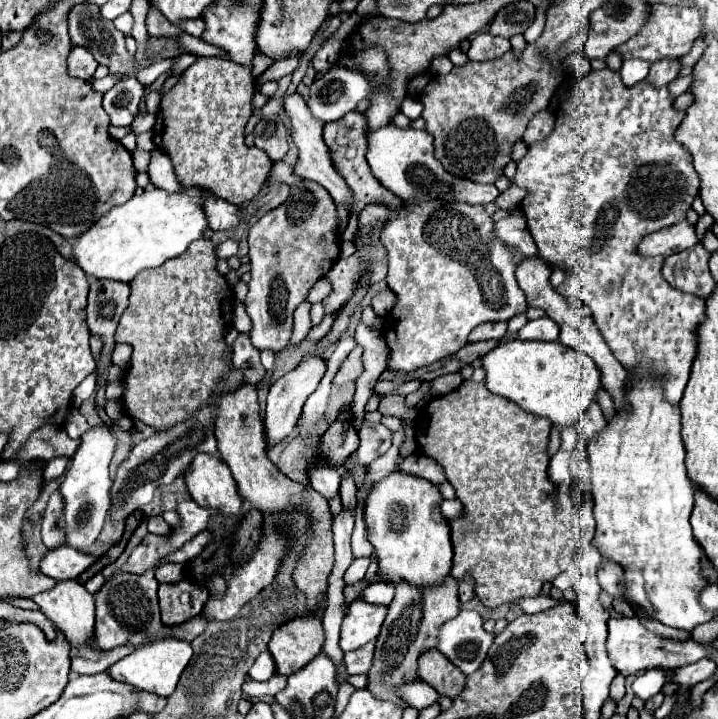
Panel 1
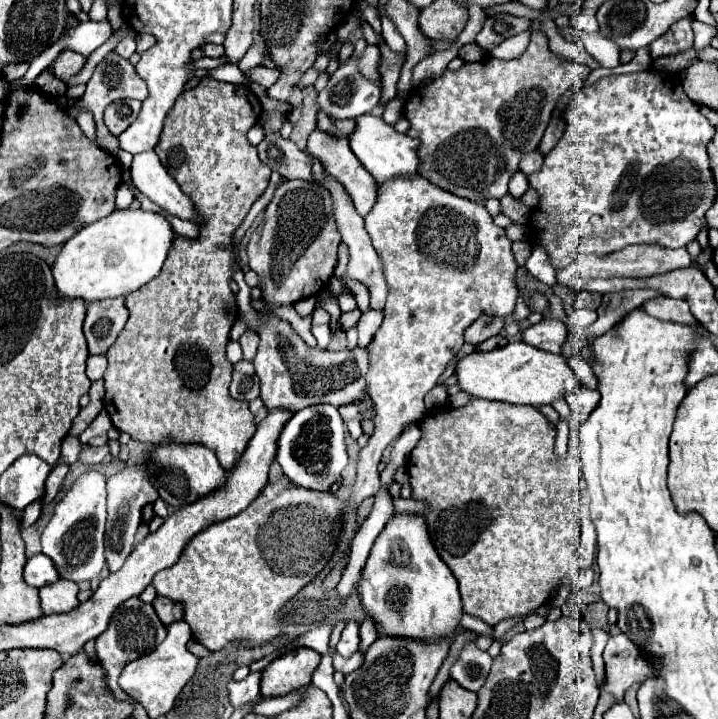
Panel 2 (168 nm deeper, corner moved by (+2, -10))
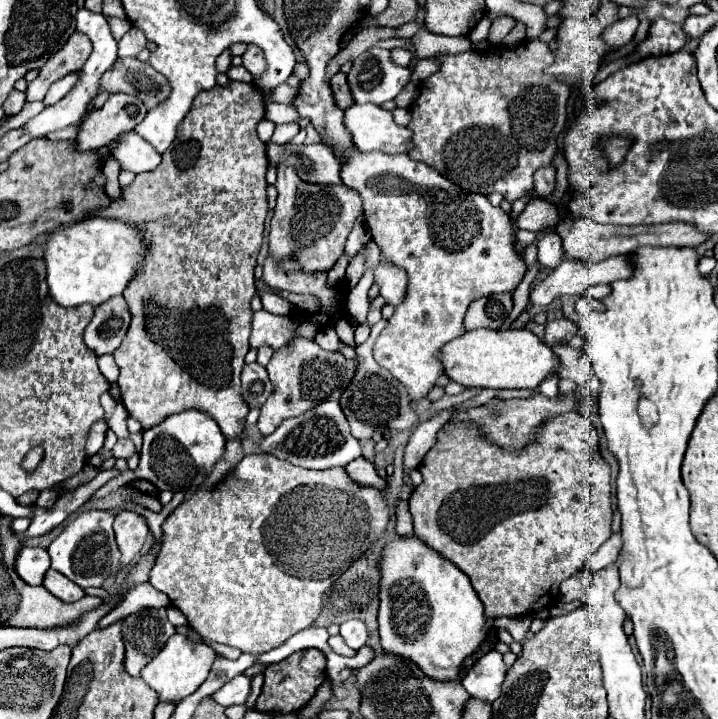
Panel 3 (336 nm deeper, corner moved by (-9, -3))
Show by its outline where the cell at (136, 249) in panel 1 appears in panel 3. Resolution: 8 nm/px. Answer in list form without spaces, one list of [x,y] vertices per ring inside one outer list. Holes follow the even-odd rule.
[[[88,218],[50,234],[44,246],[44,260],[48,264],[50,296],[60,306],[98,306],[112,296],[118,296],[136,276],[142,258],[150,252],[144,232],[128,222],[116,218]]]

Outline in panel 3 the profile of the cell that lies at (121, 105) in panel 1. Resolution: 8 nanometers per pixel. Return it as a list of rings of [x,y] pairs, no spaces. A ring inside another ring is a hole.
[[[114,94],[106,100],[102,110],[92,110],[82,122],[76,136],[80,150],[98,149],[110,140],[118,138],[120,132],[130,132],[146,116],[146,106],[136,96]]]

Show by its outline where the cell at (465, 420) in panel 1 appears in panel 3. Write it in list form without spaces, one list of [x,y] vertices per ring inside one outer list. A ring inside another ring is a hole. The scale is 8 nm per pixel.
[[[566,412],[558,416],[550,416],[544,424],[538,426],[534,432],[534,440],[520,450],[506,450],[496,446],[478,424],[466,424],[466,422],[448,422],[444,424],[438,434],[436,434],[436,444],[430,448],[430,452],[424,456],[420,464],[420,474],[422,474],[422,484],[412,492],[408,504],[410,504],[410,514],[414,518],[414,532],[436,552],[440,552],[444,558],[454,562],[472,582],[478,598],[484,604],[484,614],[486,618],[500,618],[500,616],[522,616],[532,610],[544,610],[554,606],[560,600],[560,584],[570,578],[574,572],[582,570],[588,556],[596,552],[608,538],[610,538],[610,524],[612,524],[612,510],[610,510],[610,466],[602,460],[598,452],[598,434],[596,428],[580,414],[580,412]]]

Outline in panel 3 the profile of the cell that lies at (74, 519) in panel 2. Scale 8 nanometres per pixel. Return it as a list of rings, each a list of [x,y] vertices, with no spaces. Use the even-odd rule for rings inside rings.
[[[84,510],[82,514],[78,514],[70,524],[62,528],[62,532],[48,546],[52,568],[62,572],[82,588],[102,586],[104,580],[116,570],[120,562],[120,552],[114,540],[112,522],[114,514],[110,510]]]

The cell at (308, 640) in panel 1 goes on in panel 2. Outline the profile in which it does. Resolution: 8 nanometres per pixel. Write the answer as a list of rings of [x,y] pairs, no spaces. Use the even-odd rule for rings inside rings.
[[[305,647],[277,657],[271,667],[265,667],[261,673],[261,697],[281,697],[307,687],[319,661],[321,655]]]

